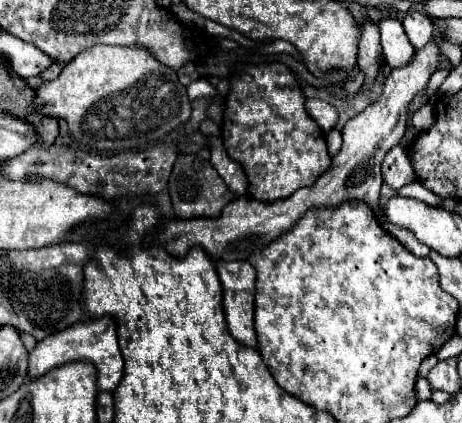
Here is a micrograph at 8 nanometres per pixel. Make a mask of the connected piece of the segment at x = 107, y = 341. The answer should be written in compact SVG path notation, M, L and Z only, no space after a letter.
M99 318L99 320L85 320L77 322L73 328L65 328L63 332L55 332L47 336L45 340L37 342L37 346L29 352L29 366L27 366L27 380L37 380L45 376L49 370L63 366L67 362L77 362L85 360L91 362L97 370L97 390L115 390L121 376L123 376L123 356L117 344L117 334L115 334L115 322L109 318Z

